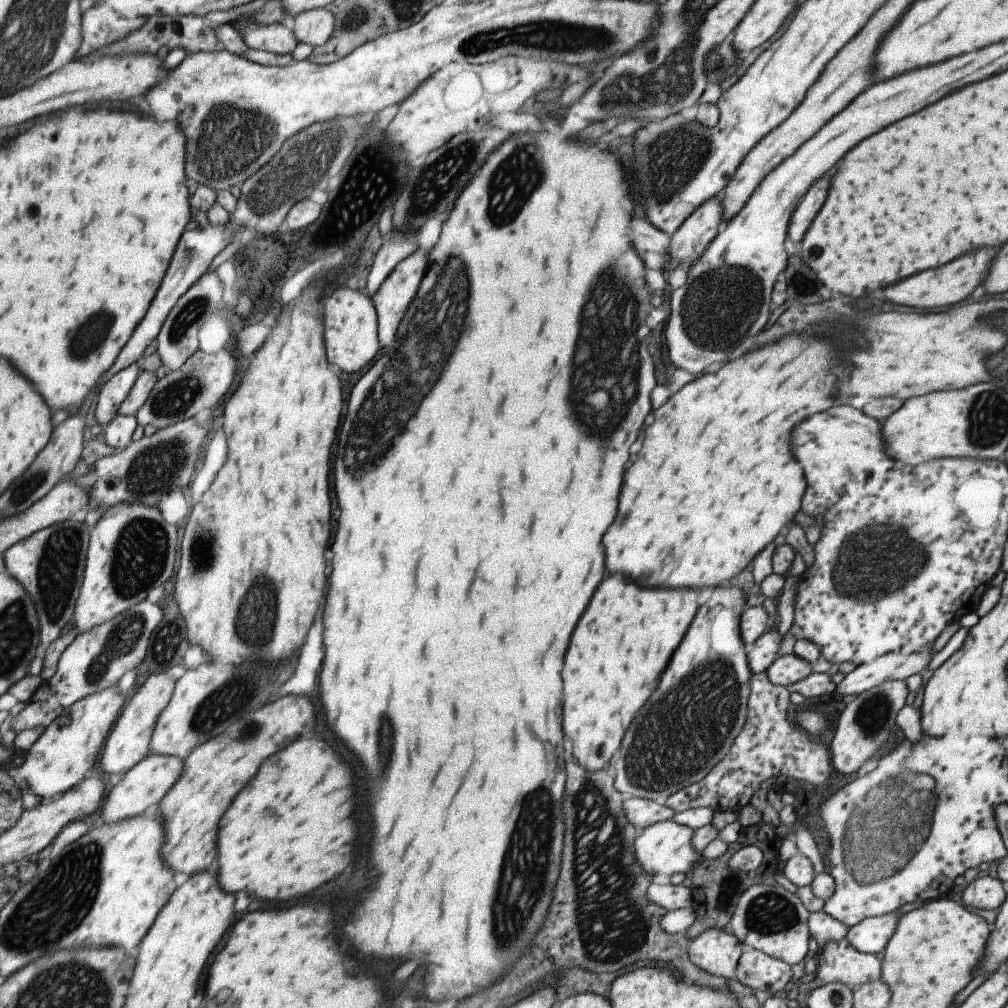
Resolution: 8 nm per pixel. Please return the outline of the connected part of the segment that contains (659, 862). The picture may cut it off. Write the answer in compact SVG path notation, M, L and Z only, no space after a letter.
M672 819L656 822L638 831L634 838L633 852L634 861L642 868L644 873L650 874L689 874L693 865L701 858L700 854L693 849L691 839L694 830L686 825L679 825Z

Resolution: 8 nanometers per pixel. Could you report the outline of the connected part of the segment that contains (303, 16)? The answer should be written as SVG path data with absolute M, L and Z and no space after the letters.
M319 7L298 12L290 24L298 43L321 47L332 35L334 16L327 7Z

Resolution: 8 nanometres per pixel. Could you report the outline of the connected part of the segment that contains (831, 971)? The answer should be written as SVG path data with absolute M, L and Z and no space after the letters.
M846 938L836 941L824 942L816 952L817 966L814 970L813 979L808 982L811 986L820 986L835 981L842 982L847 988L852 989L855 985L870 983L880 978L880 961L871 953L862 953L855 950L846 941Z

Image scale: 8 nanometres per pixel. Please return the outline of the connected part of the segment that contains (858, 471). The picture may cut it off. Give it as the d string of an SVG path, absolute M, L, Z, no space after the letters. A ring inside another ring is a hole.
M837 406L835 410L833 408L829 408L829 410L825 410L825 412L821 412L821 414L813 414L811 418L807 418L805 422L801 422L799 426L797 426L797 430L793 430L793 442L791 442L791 450L793 450L793 456L797 458L797 462L801 462L801 466L803 466L803 474L805 474L805 482L807 482L807 488L805 488L804 495L802 496L800 502L800 510L803 514L807 514L807 516L819 516L821 514L823 516L824 512L829 508L829 505L832 505L841 494L845 490L845 482L849 482L849 480L863 480L863 478L867 478L869 474L877 474L877 472L883 472L887 466L895 466L895 462L891 460L891 457L885 452L886 444L883 436L881 436L881 424L877 422L877 420L873 420L873 418L869 418L869 416L865 416L861 410L855 410L855 408L851 408L851 406Z

